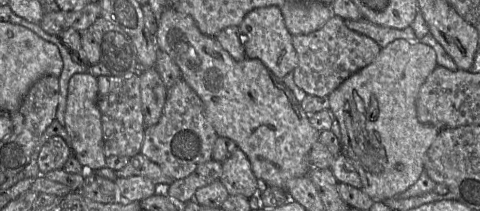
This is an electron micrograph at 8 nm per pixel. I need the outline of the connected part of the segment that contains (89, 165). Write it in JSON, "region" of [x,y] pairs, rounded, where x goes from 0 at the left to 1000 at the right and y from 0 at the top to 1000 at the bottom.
{"region":[[[185,341],[158,346],[146,370],[133,597],[148,659],[150,725],[179,810],[221,787],[204,436],[204,379]]]}

